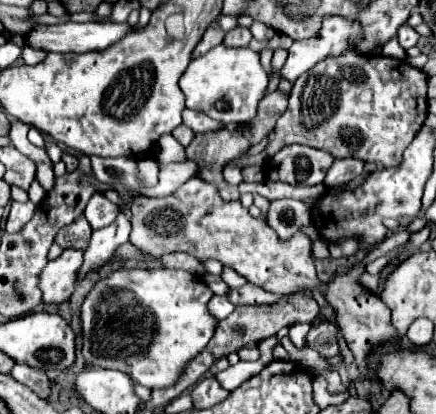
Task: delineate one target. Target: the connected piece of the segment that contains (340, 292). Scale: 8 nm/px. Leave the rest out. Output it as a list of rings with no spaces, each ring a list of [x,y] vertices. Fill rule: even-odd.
[[[358,264],[356,268],[348,270],[346,274],[342,274],[340,278],[336,278],[334,282],[330,282],[326,286],[326,300],[330,302],[330,306],[334,308],[340,328],[342,328],[342,336],[346,340],[346,344],[350,346],[350,350],[356,356],[356,362],[360,364],[360,368],[366,372],[366,362],[364,356],[382,340],[388,340],[396,334],[392,322],[390,322],[390,310],[388,306],[374,294],[366,294],[366,290],[362,290],[362,286],[358,286],[358,278],[364,272],[364,264]]]

